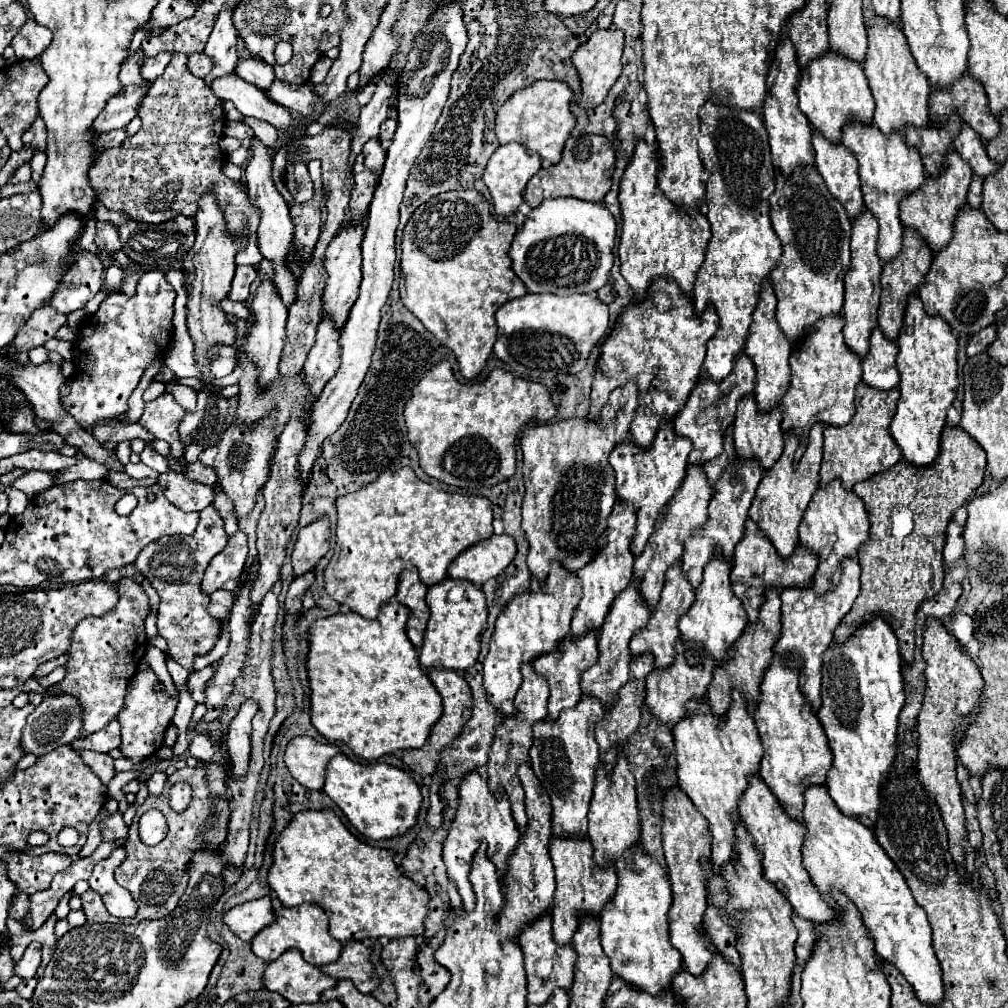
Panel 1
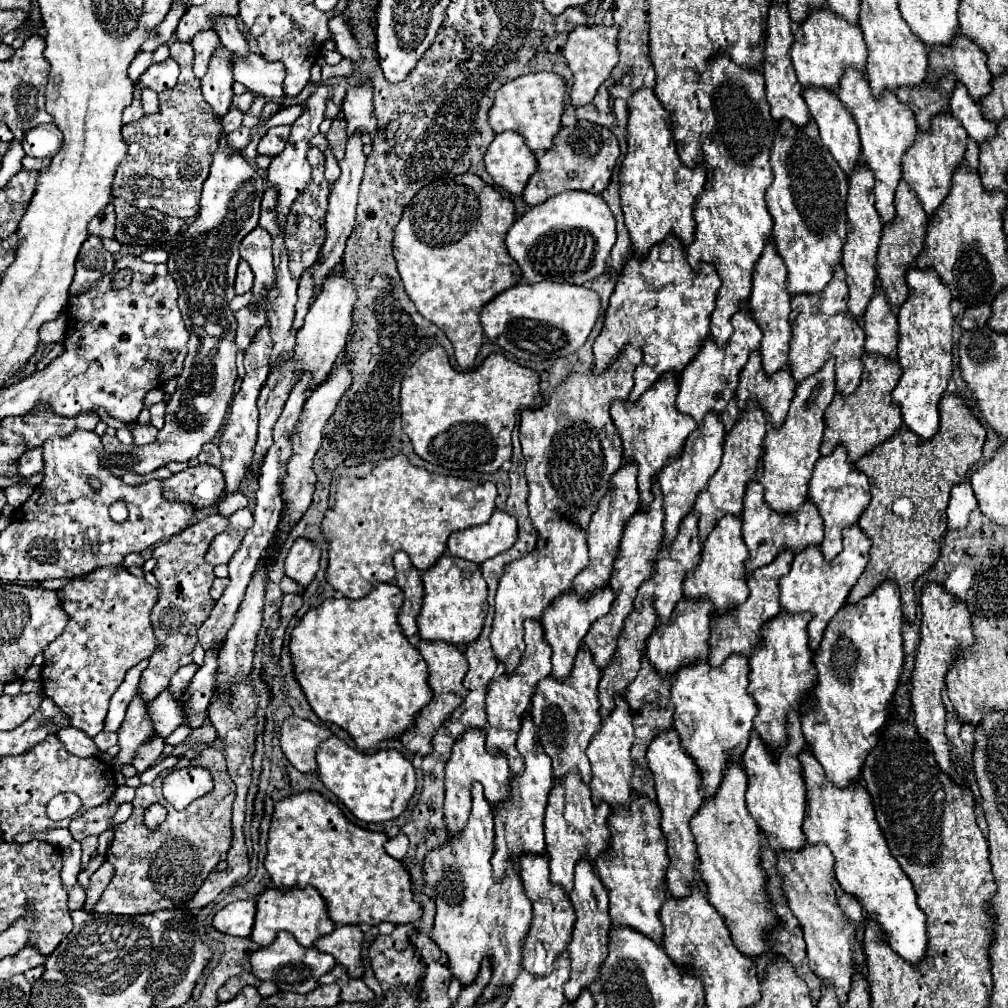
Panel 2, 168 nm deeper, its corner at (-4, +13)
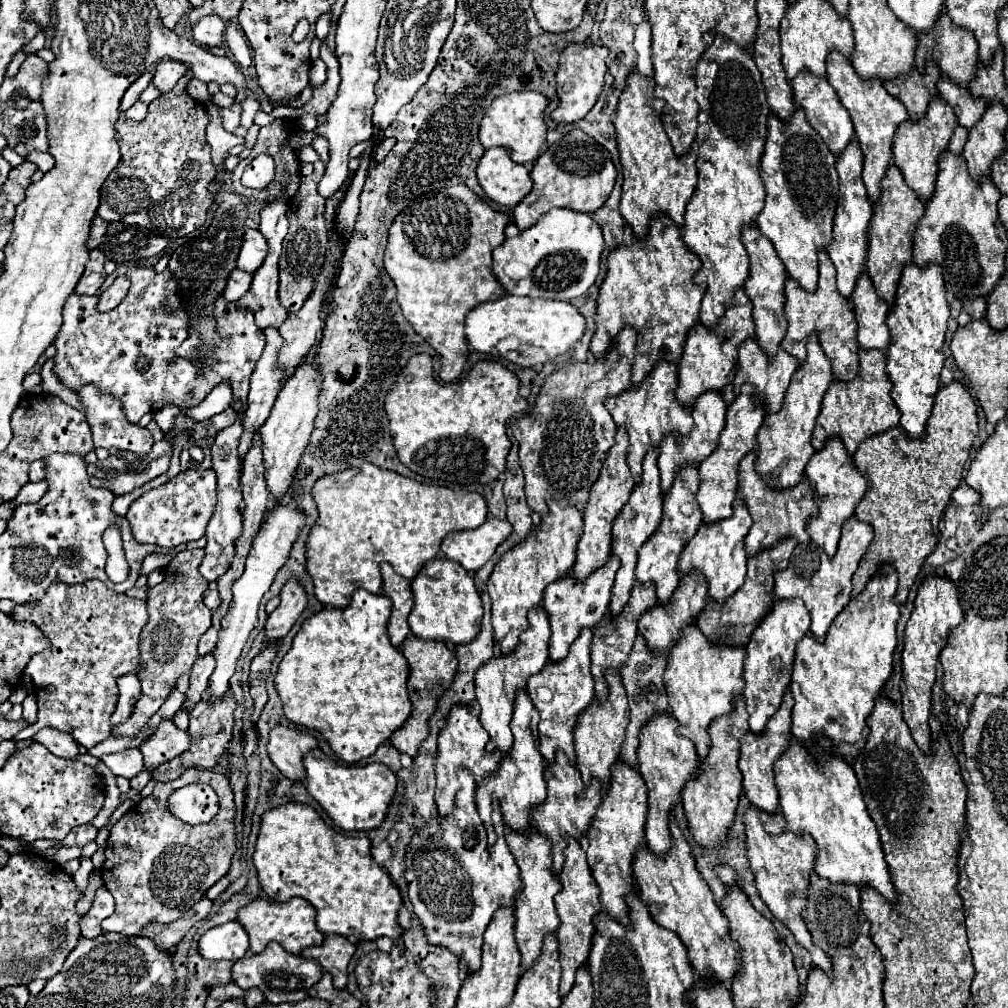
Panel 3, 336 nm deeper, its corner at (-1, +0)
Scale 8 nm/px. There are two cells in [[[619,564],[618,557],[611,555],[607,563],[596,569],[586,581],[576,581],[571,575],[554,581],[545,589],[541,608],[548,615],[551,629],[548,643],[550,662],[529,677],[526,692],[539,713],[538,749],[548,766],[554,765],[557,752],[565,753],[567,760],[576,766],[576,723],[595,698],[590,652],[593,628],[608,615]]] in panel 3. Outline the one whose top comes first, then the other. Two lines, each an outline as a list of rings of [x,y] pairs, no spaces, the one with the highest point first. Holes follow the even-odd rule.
[[[614,555],[609,556],[605,565],[596,569],[586,581],[576,581],[573,576],[554,581],[545,589],[542,601],[543,610],[548,615],[551,638],[548,643],[550,662],[557,663],[567,657],[570,645],[579,637],[582,629],[595,628],[608,615],[609,604],[613,593],[615,574],[620,561]]]
[[[582,629],[570,645],[567,657],[557,663],[547,662],[539,673],[528,679],[526,688],[530,702],[539,713],[538,749],[548,766],[554,765],[556,753],[565,753],[567,760],[576,766],[574,731],[581,713],[593,703],[595,680],[591,674],[590,643],[593,630]]]

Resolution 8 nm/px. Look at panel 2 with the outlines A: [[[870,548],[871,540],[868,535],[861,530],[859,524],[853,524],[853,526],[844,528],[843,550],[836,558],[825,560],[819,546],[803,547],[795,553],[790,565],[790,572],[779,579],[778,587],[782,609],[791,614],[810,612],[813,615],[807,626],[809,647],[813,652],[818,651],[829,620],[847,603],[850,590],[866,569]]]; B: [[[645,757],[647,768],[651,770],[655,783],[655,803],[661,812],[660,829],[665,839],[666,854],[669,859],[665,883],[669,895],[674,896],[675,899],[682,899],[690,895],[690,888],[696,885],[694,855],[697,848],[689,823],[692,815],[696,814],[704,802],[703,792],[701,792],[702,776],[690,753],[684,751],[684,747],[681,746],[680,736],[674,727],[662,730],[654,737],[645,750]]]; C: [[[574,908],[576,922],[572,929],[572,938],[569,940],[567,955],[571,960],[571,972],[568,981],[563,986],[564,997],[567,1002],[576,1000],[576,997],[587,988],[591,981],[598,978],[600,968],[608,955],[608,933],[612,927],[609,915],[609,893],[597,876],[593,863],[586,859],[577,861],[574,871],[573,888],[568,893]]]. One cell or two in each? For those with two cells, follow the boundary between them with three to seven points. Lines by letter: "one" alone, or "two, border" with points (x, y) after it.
A: one
B: one
C: one

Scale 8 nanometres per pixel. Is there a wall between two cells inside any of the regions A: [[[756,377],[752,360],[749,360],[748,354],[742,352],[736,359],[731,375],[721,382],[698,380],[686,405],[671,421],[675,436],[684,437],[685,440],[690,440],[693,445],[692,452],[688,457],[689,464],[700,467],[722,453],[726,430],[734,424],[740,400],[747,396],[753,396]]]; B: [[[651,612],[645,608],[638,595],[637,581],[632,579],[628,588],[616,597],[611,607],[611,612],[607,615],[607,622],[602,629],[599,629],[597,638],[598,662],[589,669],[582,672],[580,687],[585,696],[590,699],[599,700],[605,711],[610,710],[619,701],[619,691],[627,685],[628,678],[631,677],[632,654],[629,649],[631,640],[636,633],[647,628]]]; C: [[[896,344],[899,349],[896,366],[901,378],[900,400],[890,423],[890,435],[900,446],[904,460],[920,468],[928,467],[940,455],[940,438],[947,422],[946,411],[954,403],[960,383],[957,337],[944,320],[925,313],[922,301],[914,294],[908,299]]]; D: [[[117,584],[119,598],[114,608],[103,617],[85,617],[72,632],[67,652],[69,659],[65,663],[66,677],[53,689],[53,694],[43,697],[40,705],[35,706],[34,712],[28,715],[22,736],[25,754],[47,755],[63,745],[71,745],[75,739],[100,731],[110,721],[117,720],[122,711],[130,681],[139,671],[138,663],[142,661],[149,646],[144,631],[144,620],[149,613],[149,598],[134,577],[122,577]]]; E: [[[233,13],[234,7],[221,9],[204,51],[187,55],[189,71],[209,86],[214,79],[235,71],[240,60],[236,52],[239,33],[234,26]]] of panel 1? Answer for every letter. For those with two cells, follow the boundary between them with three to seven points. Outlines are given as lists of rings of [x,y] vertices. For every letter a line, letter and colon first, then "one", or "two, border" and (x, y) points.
A: one
B: one
C: one
D: two, border (52, 694), (62, 692), (72, 694), (82, 706), (84, 716), (79, 737)
E: two, border (203, 52), (213, 63), (211, 73), (205, 80)

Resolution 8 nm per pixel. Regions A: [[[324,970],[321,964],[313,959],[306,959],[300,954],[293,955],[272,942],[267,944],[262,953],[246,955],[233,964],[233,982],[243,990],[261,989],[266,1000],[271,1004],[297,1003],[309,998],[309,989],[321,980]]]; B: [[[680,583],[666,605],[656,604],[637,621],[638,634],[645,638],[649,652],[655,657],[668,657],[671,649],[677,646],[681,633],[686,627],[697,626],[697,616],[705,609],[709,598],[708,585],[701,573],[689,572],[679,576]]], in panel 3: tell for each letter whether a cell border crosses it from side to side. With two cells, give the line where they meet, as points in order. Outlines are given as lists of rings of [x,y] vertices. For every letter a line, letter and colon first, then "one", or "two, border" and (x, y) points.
A: one
B: one

